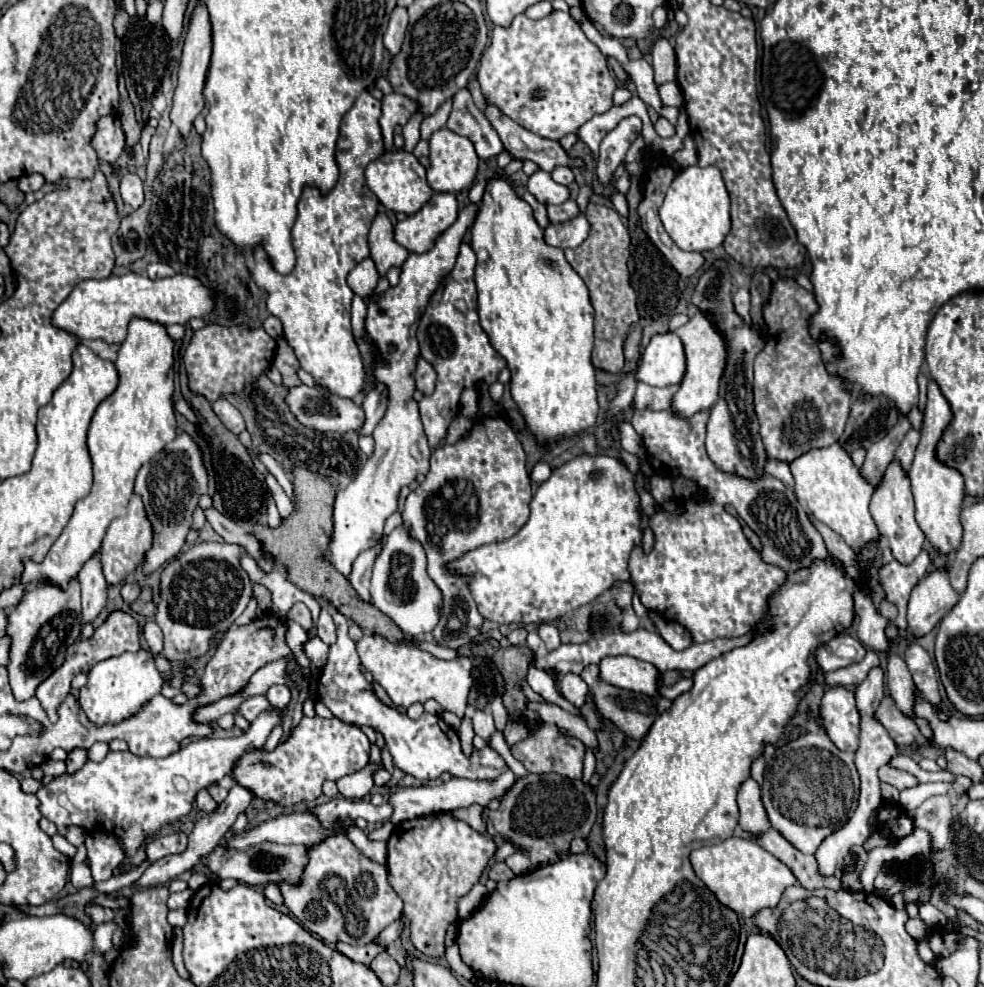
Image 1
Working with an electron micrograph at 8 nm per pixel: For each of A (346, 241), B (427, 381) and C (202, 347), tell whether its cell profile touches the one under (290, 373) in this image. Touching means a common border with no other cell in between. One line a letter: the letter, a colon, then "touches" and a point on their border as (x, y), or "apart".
A: touches (293, 351)
B: apart
C: touches (274, 352)

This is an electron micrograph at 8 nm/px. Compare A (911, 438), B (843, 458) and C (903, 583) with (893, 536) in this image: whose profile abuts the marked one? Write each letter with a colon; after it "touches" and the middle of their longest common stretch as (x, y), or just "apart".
A: touches (900, 466)
B: touches (872, 515)
C: touches (910, 563)

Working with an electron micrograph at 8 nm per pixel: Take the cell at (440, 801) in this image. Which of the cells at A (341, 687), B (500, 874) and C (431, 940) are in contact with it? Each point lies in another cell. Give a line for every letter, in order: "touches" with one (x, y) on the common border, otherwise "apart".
A: touches (480, 779)
B: apart
C: touches (423, 816)

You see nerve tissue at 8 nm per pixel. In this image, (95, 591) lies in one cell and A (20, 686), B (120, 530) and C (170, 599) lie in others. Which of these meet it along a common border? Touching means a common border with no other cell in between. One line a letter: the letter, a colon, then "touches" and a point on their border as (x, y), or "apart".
A: touches (80, 601)
B: touches (102, 571)
C: apart

